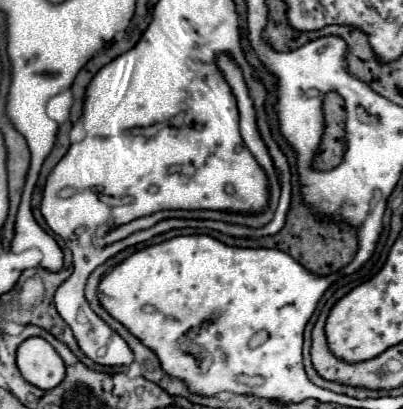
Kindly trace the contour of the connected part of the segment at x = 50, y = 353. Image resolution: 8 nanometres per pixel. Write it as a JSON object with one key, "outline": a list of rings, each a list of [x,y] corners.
{"outline":[[[27,338],[19,346],[17,366],[23,378],[41,390],[51,390],[65,378],[65,364],[61,356],[43,338]]]}

